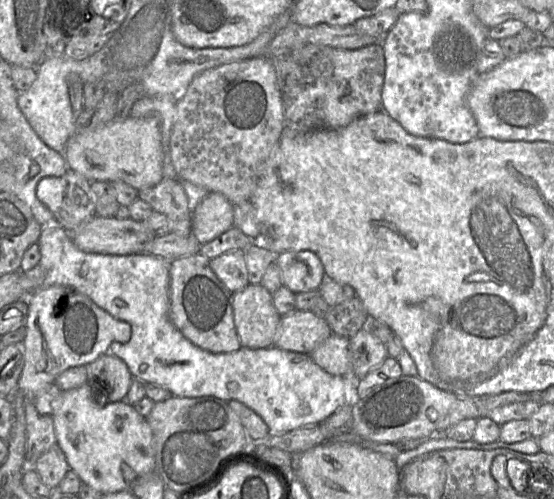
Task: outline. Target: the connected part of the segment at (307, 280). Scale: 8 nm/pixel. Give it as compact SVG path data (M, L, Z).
M310 250L285 251L276 256L282 285L293 293L318 290L325 271L319 257Z

